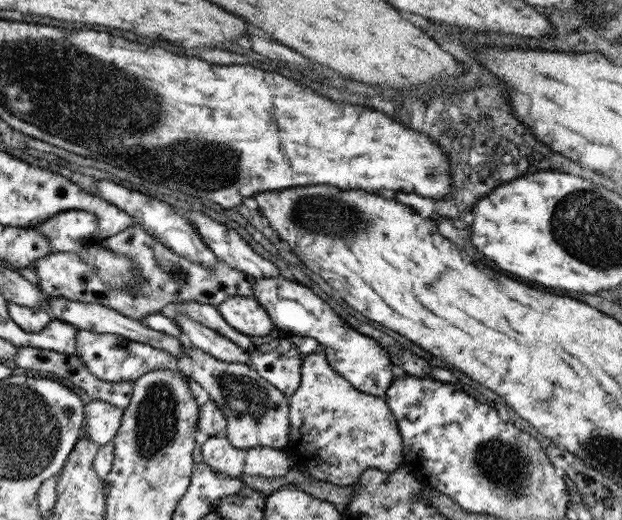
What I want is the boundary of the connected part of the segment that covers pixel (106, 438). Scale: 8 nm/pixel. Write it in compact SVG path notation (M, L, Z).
M92 400L87 411L84 427L87 439L100 448L113 443L122 425L124 410L108 402Z

